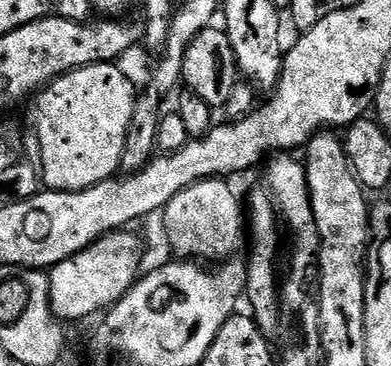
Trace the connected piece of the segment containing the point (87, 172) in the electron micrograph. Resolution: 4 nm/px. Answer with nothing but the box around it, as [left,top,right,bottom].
[29,63,138,191]

